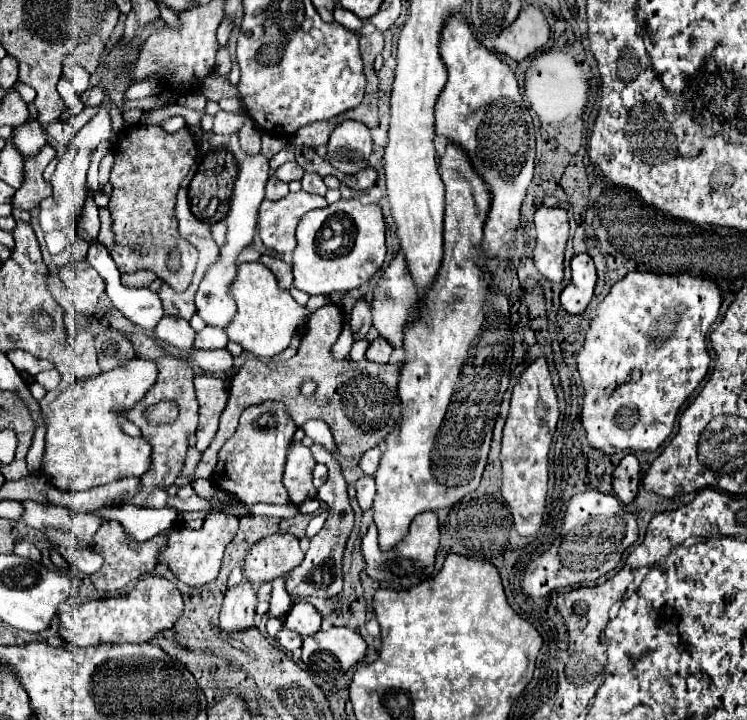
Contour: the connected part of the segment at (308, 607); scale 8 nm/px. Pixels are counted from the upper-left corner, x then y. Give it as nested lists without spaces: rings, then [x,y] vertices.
[[[299,602],[291,608],[285,626],[291,628],[293,632],[297,632],[301,638],[311,636],[315,632],[321,630],[321,614],[317,612],[317,608],[309,602]]]

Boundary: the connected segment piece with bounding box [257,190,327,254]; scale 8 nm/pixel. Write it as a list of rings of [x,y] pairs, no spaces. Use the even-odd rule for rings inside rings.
[[[309,192],[287,194],[283,200],[271,202],[263,200],[259,206],[259,236],[263,244],[277,254],[291,254],[295,248],[295,228],[303,214],[315,208],[325,208],[327,200],[323,196],[313,196]]]

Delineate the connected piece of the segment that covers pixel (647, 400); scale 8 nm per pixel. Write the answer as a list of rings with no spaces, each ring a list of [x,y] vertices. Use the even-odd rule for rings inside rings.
[[[635,270],[613,284],[599,304],[585,332],[585,344],[577,354],[577,370],[585,388],[581,424],[591,448],[613,456],[621,450],[655,452],[665,442],[673,430],[679,408],[709,370],[711,358],[705,338],[711,324],[717,320],[723,298],[725,294],[713,280],[689,272],[655,274]],[[635,368],[641,372],[641,380],[629,378],[629,372]]]

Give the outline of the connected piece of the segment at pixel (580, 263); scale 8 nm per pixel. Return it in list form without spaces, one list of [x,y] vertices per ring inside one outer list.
[[[589,254],[573,256],[571,270],[573,270],[573,278],[571,284],[561,292],[561,306],[569,314],[581,314],[593,298],[597,274]]]

